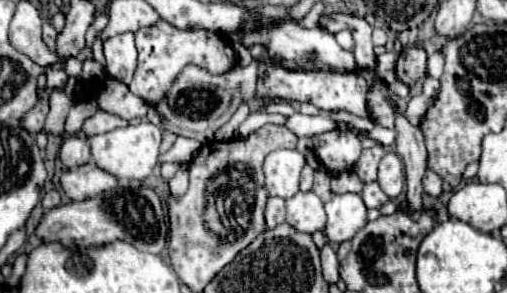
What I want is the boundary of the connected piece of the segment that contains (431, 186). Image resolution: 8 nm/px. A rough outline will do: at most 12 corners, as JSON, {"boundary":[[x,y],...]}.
{"boundary":[[426,171],[422,187],[428,195],[442,193],[442,179],[434,171]]}

